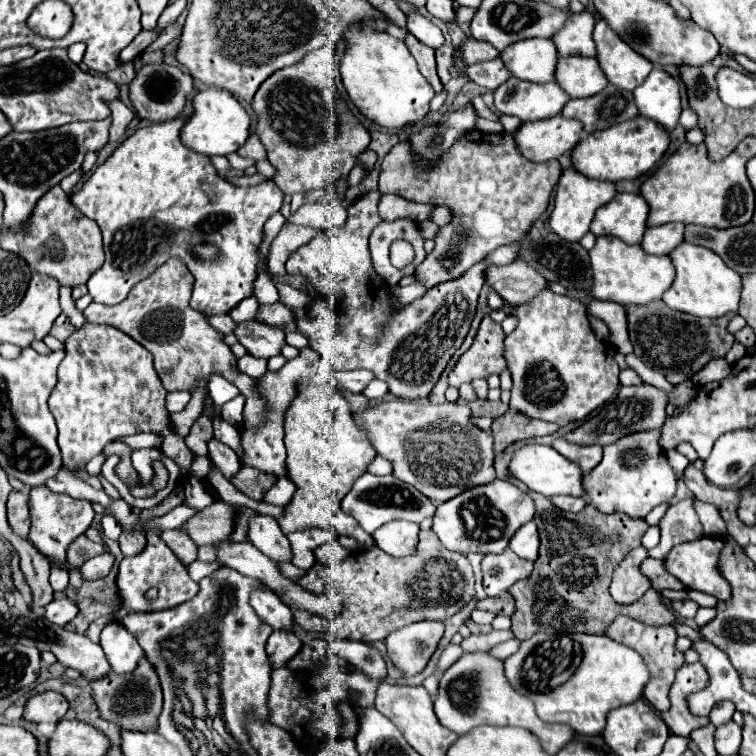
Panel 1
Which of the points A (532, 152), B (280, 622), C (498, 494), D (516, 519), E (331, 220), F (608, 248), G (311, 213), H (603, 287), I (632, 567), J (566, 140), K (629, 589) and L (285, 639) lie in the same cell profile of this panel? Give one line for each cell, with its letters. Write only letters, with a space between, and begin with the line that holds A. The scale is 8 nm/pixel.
A J
B
C D
E G
F H
I K
L

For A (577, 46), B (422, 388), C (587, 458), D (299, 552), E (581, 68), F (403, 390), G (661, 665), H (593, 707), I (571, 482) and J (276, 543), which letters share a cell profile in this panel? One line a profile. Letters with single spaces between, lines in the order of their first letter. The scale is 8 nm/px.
A
B F
C
D
E
G
H
I
J

